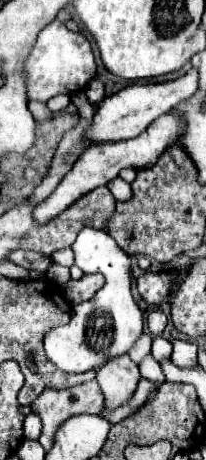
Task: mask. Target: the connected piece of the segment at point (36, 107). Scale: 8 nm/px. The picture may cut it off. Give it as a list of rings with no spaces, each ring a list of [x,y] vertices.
[[[29,101],[29,111],[33,113],[35,121],[39,121],[39,123],[51,119],[51,111],[43,101]]]

